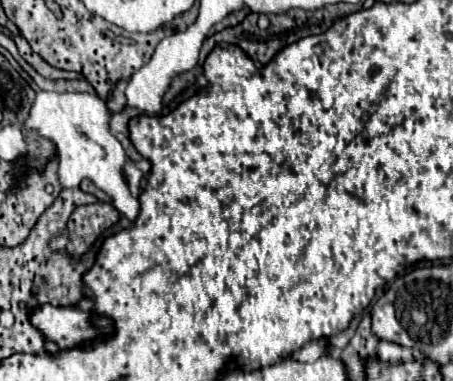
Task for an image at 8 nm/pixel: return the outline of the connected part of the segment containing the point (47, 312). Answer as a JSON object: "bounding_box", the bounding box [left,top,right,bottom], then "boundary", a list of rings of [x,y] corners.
{"bounding_box":[28,303,112,349],"boundary":[[[44,303],[34,307],[28,319],[46,341],[54,341],[62,349],[78,347],[90,343],[96,337],[108,337],[112,333],[110,319],[94,317],[92,313],[78,311],[74,307],[54,307]]]}

